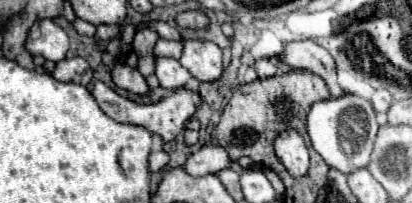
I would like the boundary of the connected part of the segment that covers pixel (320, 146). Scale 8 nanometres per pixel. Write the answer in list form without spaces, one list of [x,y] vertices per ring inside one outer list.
[[[344,94],[340,98],[320,100],[312,104],[308,112],[308,136],[312,140],[314,150],[324,158],[324,162],[330,168],[336,168],[344,174],[368,166],[376,132],[378,124],[372,104],[356,94]]]

